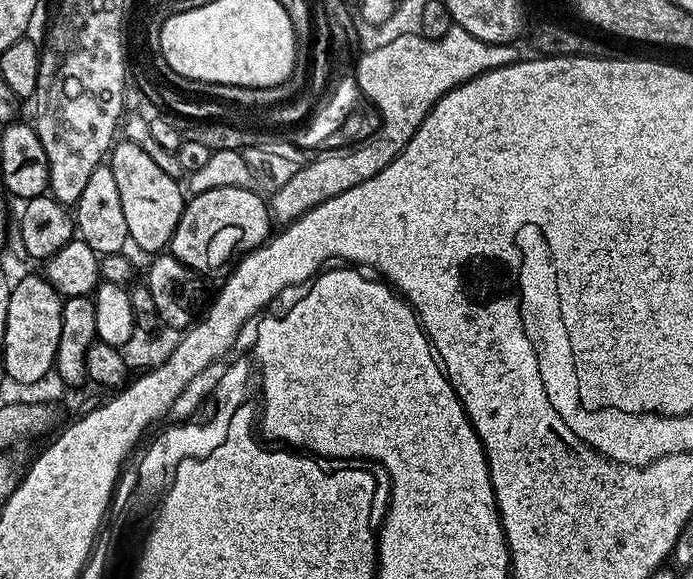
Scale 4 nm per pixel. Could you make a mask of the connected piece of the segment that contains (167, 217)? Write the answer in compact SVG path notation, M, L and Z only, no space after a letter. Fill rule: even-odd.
M125 138L113 147L110 166L114 170L118 194L122 194L122 211L126 214L129 241L147 254L163 253L171 245L174 230L184 213L186 196L178 180L166 174L141 146Z

